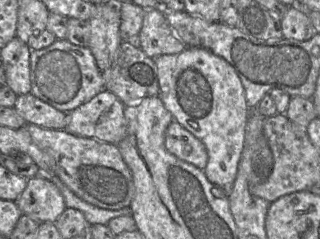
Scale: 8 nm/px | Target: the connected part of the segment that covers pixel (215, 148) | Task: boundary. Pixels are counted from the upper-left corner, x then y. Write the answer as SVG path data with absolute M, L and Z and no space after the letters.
M187 47L180 53L153 59L157 66L159 97L174 120L205 145L208 163L204 173L210 182L224 188L229 197L244 148L249 113L240 77L224 58L200 47Z

